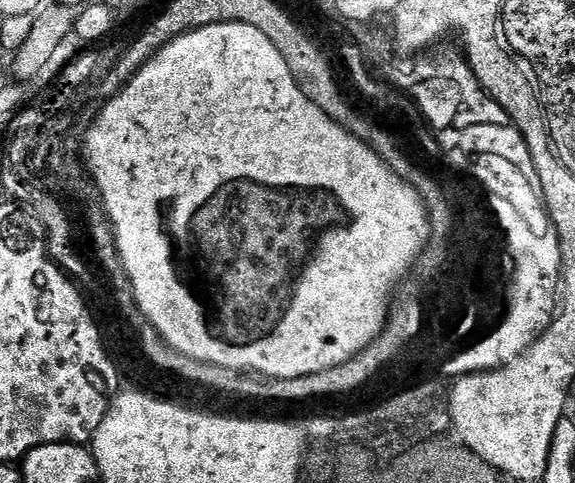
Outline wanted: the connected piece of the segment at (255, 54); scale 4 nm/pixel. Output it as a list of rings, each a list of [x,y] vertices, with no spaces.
[[[229,21],[220,25],[205,25],[200,29],[193,29],[191,33],[180,35],[174,41],[169,41],[163,49],[154,56],[148,64],[143,65],[129,81],[123,85],[122,90],[110,101],[101,106],[98,118],[87,128],[84,134],[84,165],[88,170],[96,188],[100,189],[103,196],[103,207],[115,231],[115,241],[118,244],[118,253],[123,260],[123,269],[128,271],[128,276],[135,288],[136,303],[138,309],[148,317],[159,335],[171,346],[175,354],[191,357],[202,361],[204,364],[219,365],[220,367],[249,371],[251,374],[261,375],[266,379],[278,378],[291,380],[294,377],[316,375],[326,369],[340,367],[365,350],[374,337],[380,335],[383,324],[388,316],[388,298],[392,290],[404,277],[411,272],[412,266],[422,257],[426,244],[430,239],[430,220],[426,214],[426,204],[422,202],[422,196],[408,184],[400,175],[396,175],[386,166],[386,162],[370,148],[369,145],[353,137],[340,127],[316,103],[312,103],[300,91],[288,63],[284,63],[284,55],[276,51],[276,43],[264,35],[264,31],[256,31],[256,27],[248,27],[248,23],[236,23]]]

